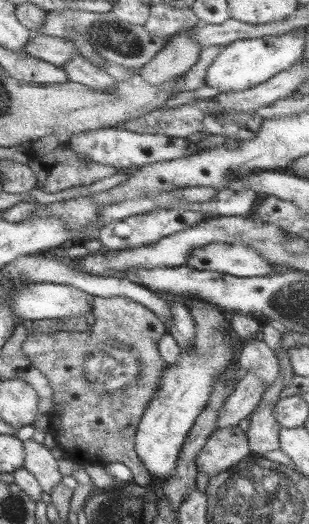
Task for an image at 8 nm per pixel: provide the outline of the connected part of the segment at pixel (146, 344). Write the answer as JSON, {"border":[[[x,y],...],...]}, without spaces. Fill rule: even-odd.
{"border":[[[95,296],[91,301],[95,318],[91,330],[31,334],[26,337],[21,349],[31,364],[43,372],[53,388],[53,405],[48,413],[52,419],[48,428],[62,451],[72,458],[72,448],[75,447],[76,460],[85,466],[94,464],[94,460],[98,464],[122,462],[130,468],[134,483],[147,487],[154,478],[136,453],[135,436],[144,411],[159,390],[159,378],[169,365],[158,347],[159,340],[167,334],[167,327],[152,309],[131,298]]]}

